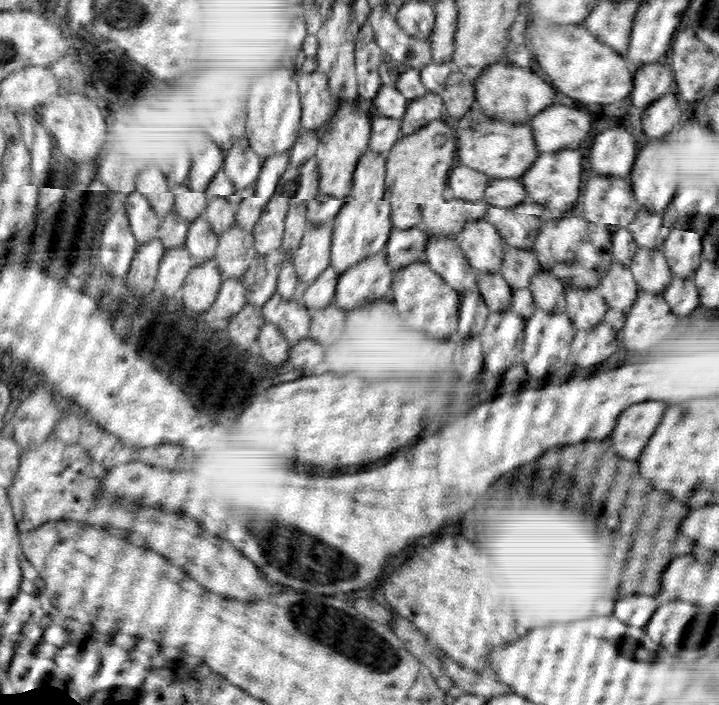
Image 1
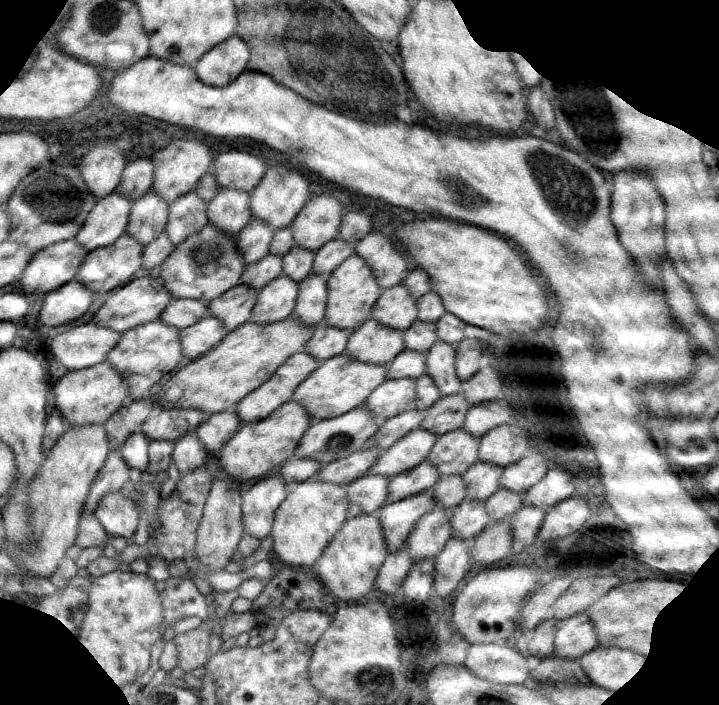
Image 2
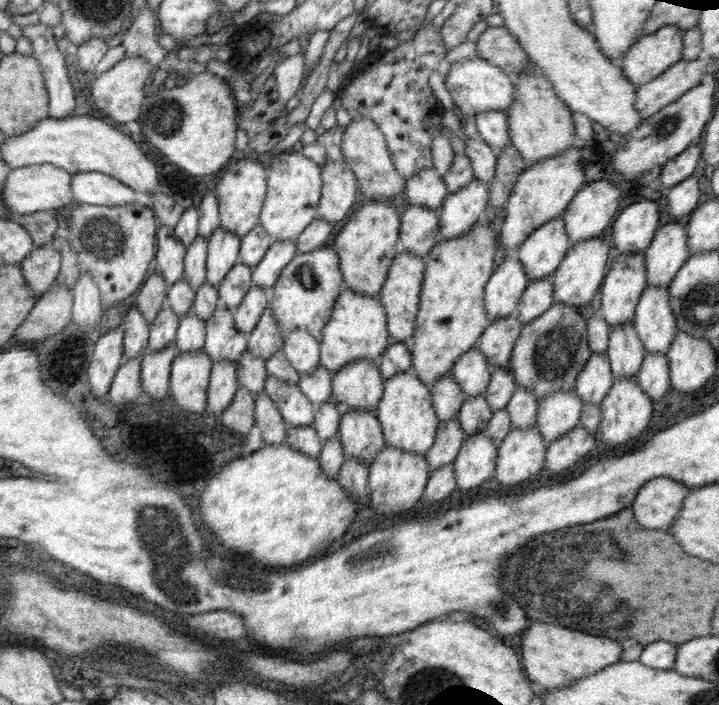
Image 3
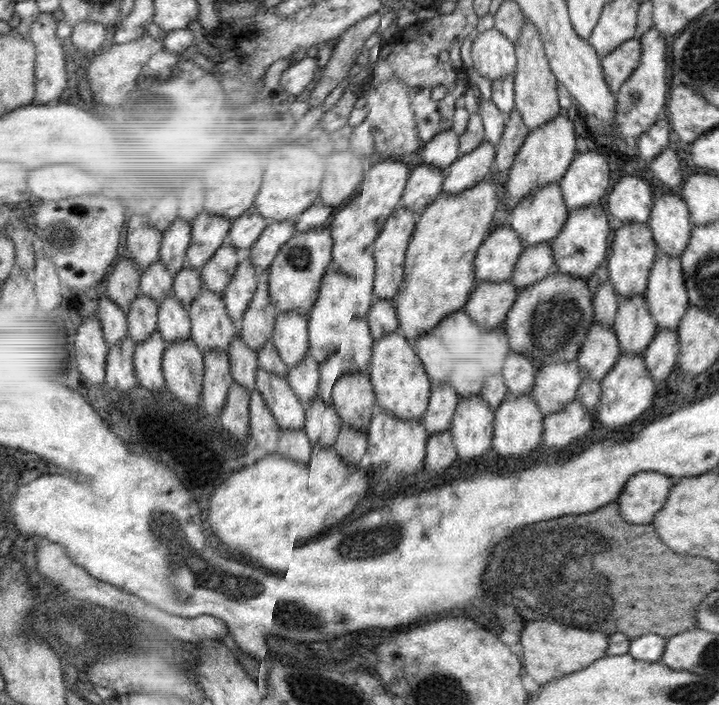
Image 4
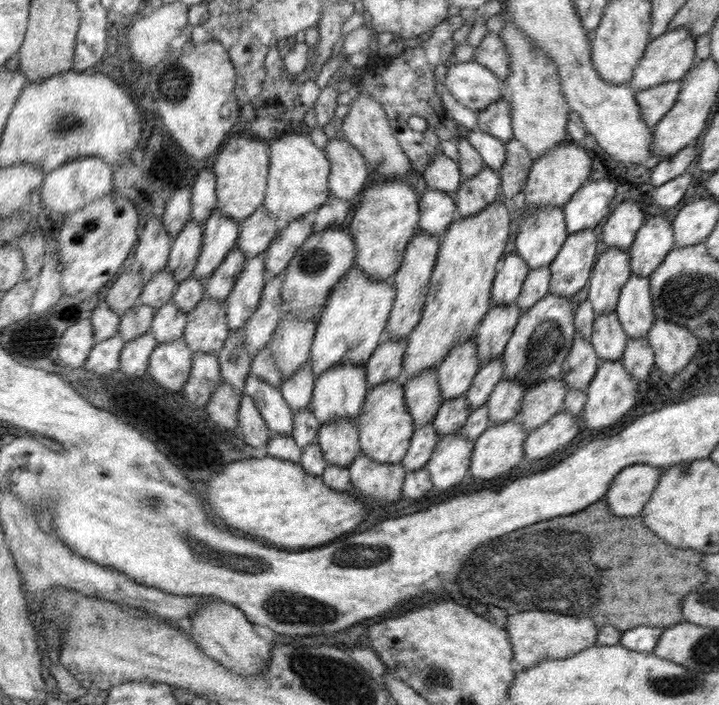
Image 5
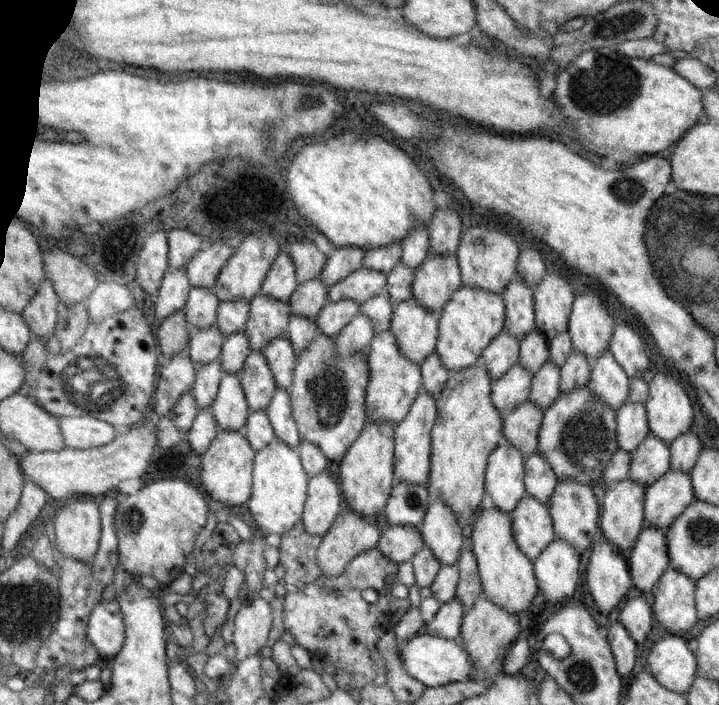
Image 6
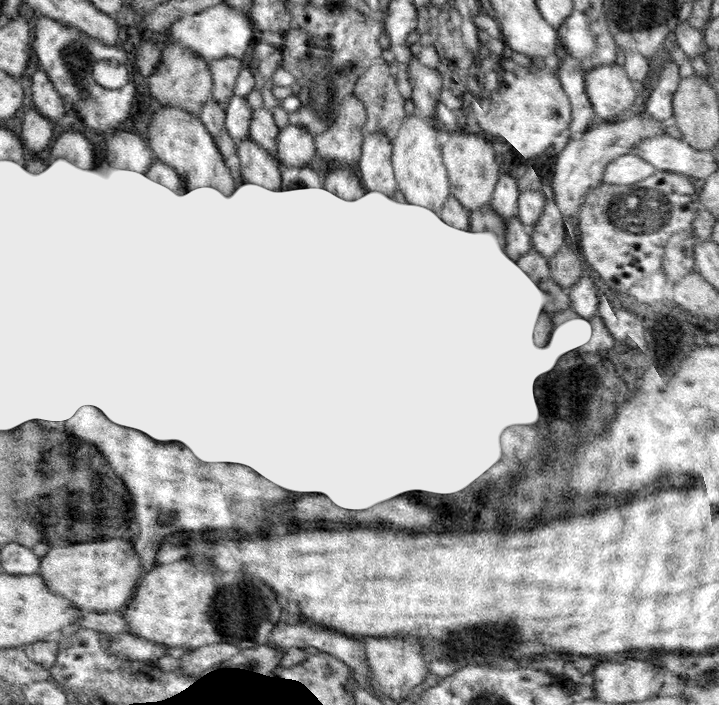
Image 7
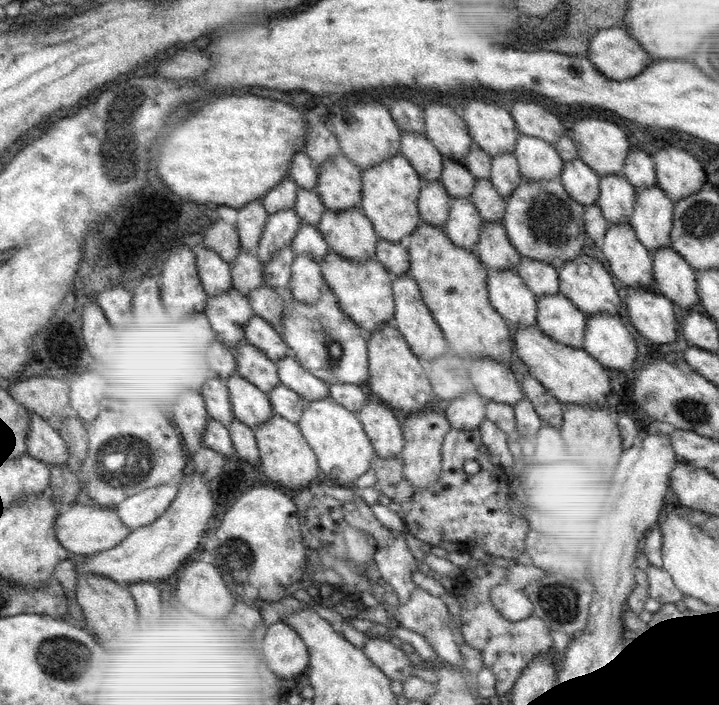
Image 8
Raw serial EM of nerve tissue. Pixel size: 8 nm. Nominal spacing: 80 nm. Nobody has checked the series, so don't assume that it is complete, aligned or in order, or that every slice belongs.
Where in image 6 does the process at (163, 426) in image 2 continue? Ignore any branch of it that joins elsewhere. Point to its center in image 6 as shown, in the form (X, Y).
(441, 532)

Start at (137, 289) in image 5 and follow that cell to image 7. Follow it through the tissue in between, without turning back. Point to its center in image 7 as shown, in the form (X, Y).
(565, 270)

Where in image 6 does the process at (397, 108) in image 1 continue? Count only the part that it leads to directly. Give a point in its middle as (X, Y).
(401, 543)

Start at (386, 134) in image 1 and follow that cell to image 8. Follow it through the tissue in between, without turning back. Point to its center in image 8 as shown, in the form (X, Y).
(448, 375)

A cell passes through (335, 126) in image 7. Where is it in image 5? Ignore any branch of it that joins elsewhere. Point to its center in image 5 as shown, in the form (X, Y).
(367, 130)

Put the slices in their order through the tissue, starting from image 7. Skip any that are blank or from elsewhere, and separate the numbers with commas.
7, 6, 8, 3, 4, 5, 2, 1

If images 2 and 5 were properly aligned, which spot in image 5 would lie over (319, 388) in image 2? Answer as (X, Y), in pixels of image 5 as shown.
(372, 298)

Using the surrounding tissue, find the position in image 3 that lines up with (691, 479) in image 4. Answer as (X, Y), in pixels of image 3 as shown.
(696, 483)

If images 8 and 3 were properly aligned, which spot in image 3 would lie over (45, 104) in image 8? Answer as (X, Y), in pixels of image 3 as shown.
(97, 597)

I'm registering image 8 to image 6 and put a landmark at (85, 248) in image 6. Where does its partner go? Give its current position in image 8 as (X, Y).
(36, 356)

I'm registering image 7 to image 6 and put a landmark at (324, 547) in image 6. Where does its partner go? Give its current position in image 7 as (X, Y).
(361, 113)

